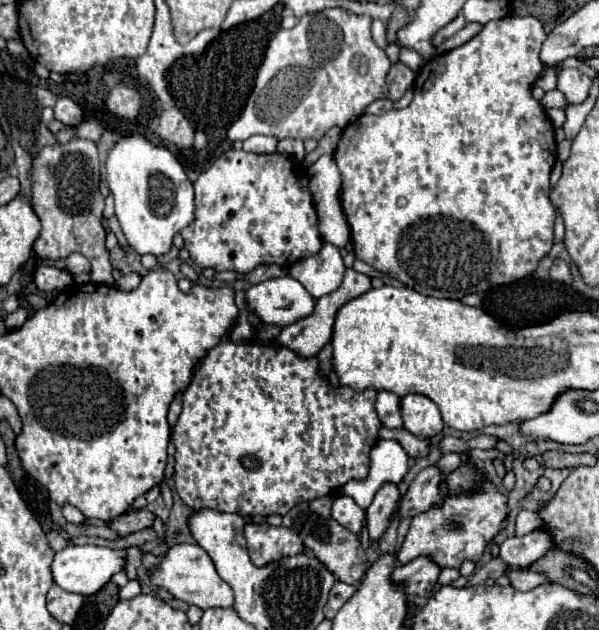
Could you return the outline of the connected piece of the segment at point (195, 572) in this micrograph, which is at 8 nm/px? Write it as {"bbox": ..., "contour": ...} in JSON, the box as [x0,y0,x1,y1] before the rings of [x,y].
{"bbox":[148,543,234,609],"contour":[[[178,543],[172,545],[166,555],[162,557],[160,565],[148,569],[150,581],[156,587],[162,587],[170,591],[176,599],[186,601],[190,605],[196,605],[200,609],[208,607],[232,607],[234,595],[230,591],[230,585],[216,573],[216,567],[210,559],[210,555],[196,543]]]}

